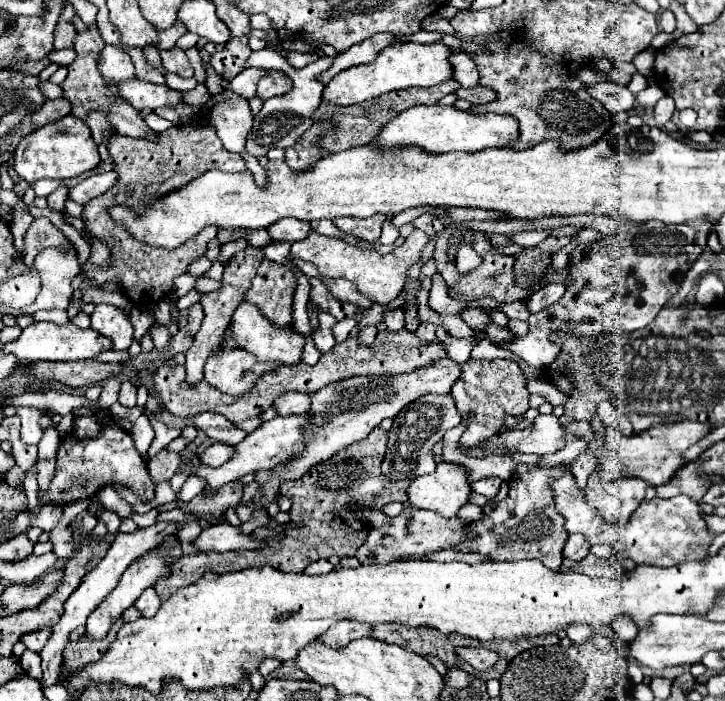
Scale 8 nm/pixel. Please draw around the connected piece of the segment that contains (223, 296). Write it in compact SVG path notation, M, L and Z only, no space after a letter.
M246 246L244 250L236 252L226 268L224 268L224 276L220 280L220 288L214 290L214 292L208 292L208 294L202 294L200 298L200 304L204 306L204 312L206 312L206 318L202 322L202 328L200 332L196 334L194 338L194 344L192 348L186 352L186 382L192 386L192 384L198 384L202 380L202 372L204 372L204 364L206 364L206 358L212 356L212 350L216 350L224 338L224 332L226 328L230 326L230 320L232 320L232 312L238 308L244 292L250 288L250 282L252 278L256 276L256 268L260 266L260 262L264 260L264 252L262 248L254 248L254 246Z

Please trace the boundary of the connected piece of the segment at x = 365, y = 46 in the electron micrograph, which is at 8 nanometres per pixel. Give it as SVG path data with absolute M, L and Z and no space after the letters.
M376 34L376 36L368 38L368 40L364 40L364 42L356 44L356 46L352 46L348 52L338 54L338 56L334 58L332 66L330 66L326 72L322 72L322 74L318 76L318 80L320 80L322 84L328 84L328 82L330 82L338 72L342 72L342 70L346 70L346 68L350 68L350 66L358 66L358 64L368 64L368 62L372 62L372 60L376 58L376 54L378 54L382 48L386 48L388 44L394 44L392 38L394 38L394 34Z

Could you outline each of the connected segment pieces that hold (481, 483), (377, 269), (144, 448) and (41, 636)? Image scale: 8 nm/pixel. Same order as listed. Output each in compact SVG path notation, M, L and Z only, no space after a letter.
M482 478L482 480L478 480L478 482L472 482L472 490L474 492L478 492L478 494L484 494L486 498L494 498L496 494L498 494L498 490L500 490L500 478Z
M414 230L400 248L394 248L390 254L378 254L376 250L364 250L364 248L346 244L344 240L310 232L306 240L292 244L290 252L298 260L314 262L318 266L318 272L324 284L336 278L344 278L344 280L350 280L358 288L358 292L364 294L374 304L388 304L402 292L406 282L406 270L408 266L420 260L420 252L426 244L428 244L428 236L420 230Z
M142 414L136 422L132 422L130 434L134 438L134 444L138 448L138 452L140 452L140 456L146 462L148 460L148 446L150 446L152 438L154 438L154 428L152 428L146 414Z
M44 628L44 630L38 630L38 632L30 632L26 636L22 636L22 642L28 650L32 652L40 652L40 648L44 648L44 644L48 642L48 636L52 634L50 628Z

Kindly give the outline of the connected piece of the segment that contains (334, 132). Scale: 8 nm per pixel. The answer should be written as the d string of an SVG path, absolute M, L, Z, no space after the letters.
M446 80L444 84L436 84L430 88L406 88L406 90L396 90L396 92L388 92L384 96L378 96L376 100L368 100L364 104L354 104L354 106L338 106L338 104L328 104L326 100L320 102L320 106L312 112L314 122L326 122L330 126L334 126L332 130L328 130L326 134L320 134L318 138L318 146L324 148L324 152L342 152L348 150L352 146L362 146L372 142L378 134L380 128L384 128L384 124L388 124L388 120L394 120L400 112L416 106L416 104L436 104L442 96L456 92L460 88L460 84L456 84L456 80Z

